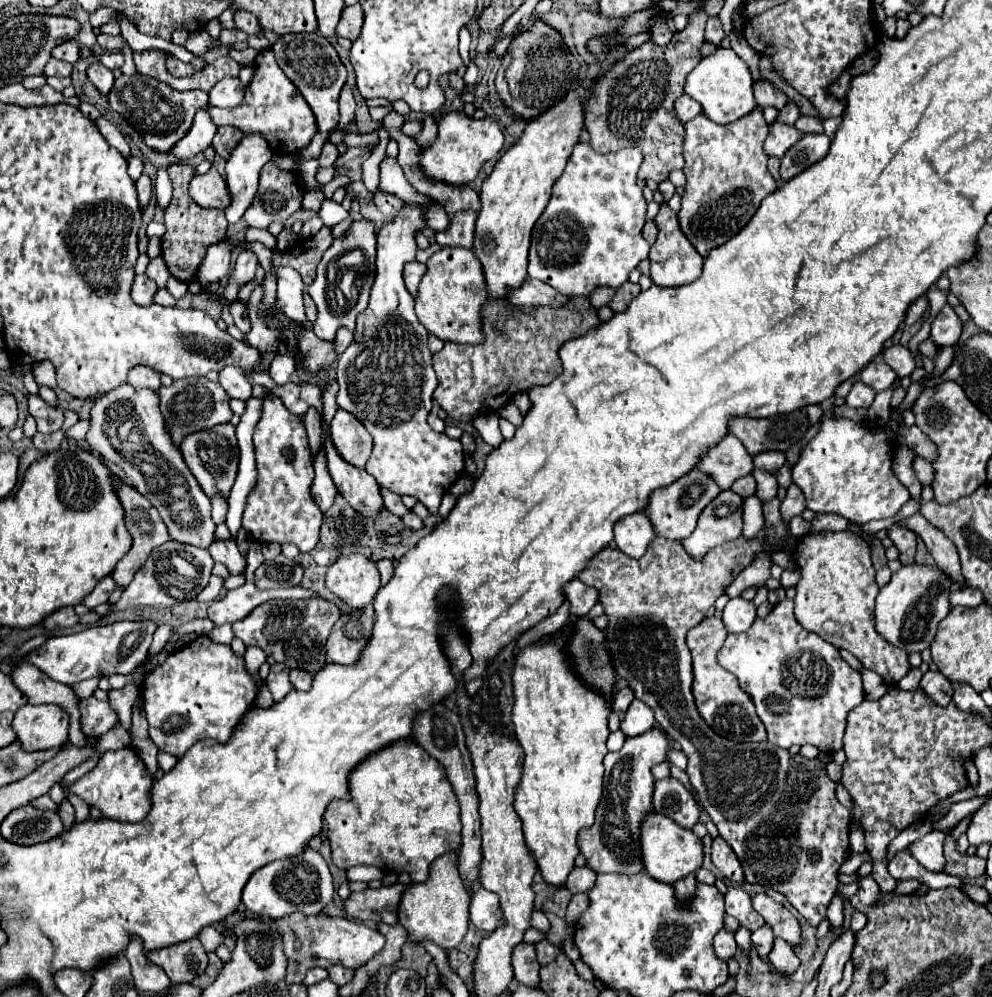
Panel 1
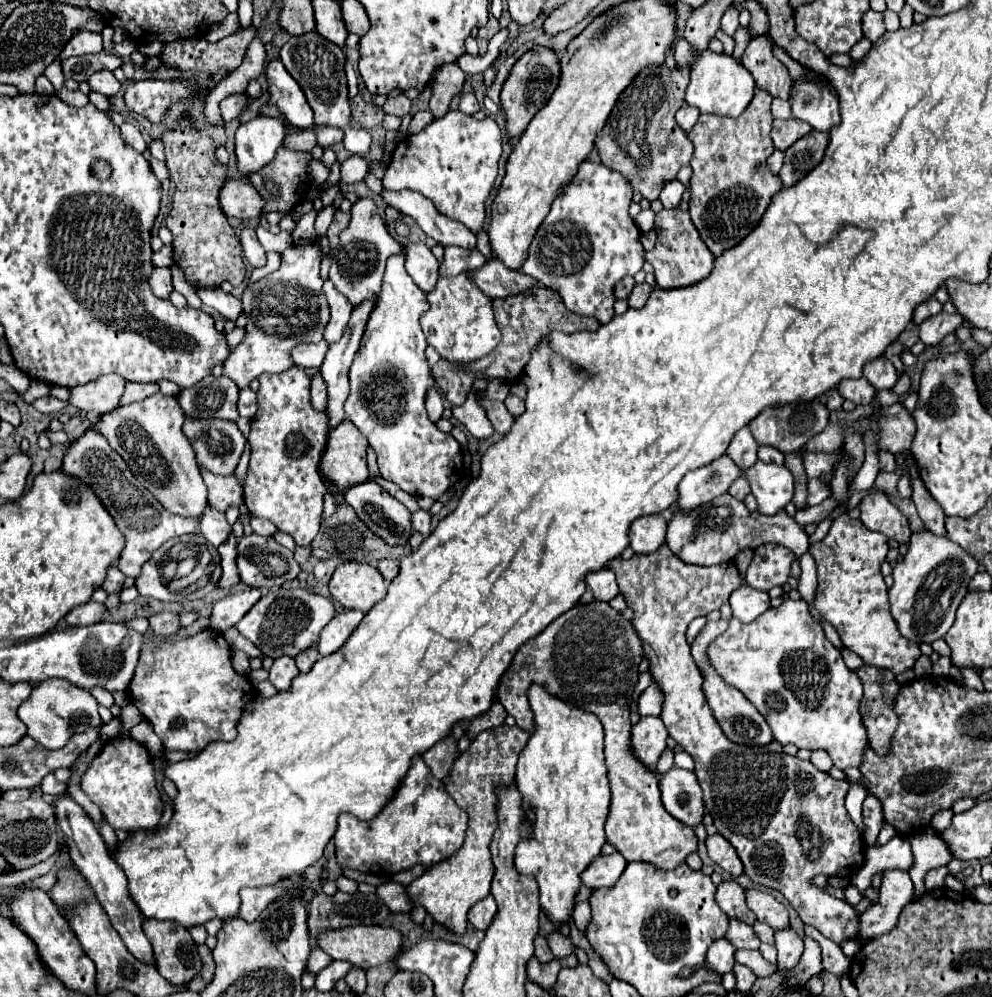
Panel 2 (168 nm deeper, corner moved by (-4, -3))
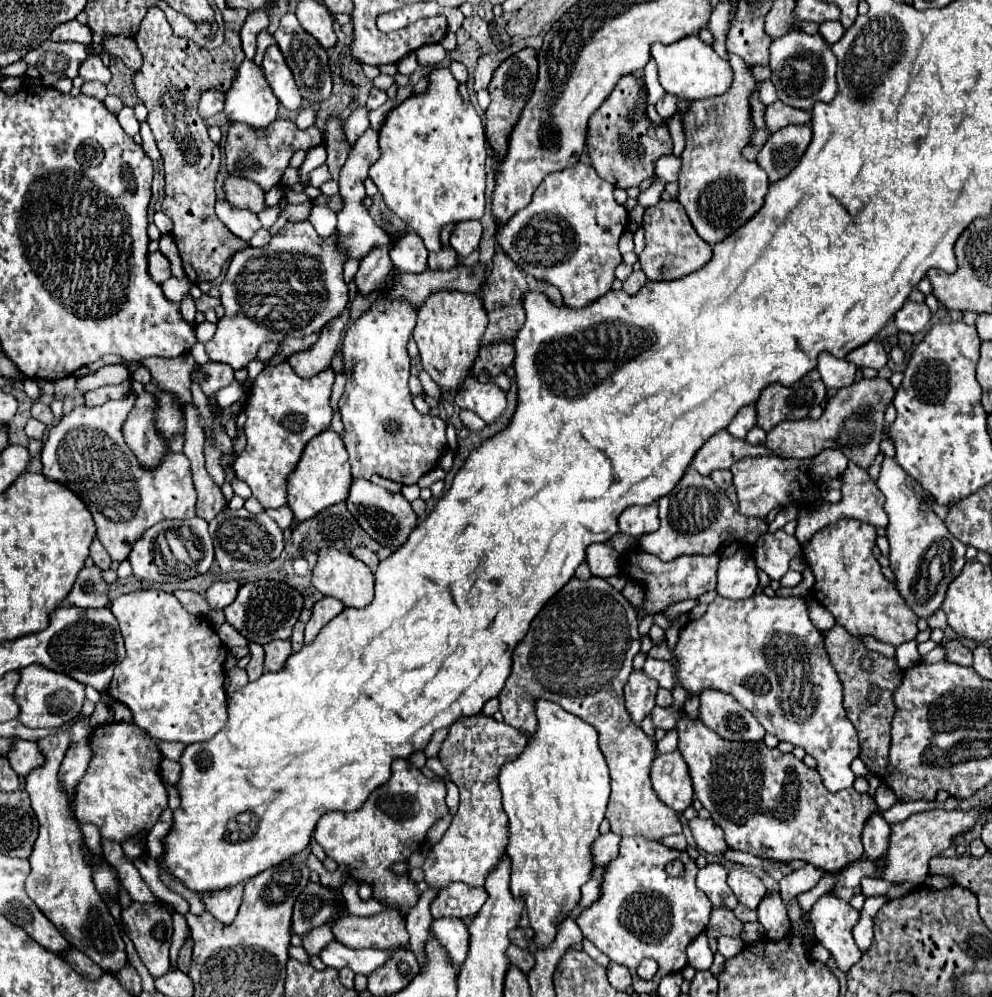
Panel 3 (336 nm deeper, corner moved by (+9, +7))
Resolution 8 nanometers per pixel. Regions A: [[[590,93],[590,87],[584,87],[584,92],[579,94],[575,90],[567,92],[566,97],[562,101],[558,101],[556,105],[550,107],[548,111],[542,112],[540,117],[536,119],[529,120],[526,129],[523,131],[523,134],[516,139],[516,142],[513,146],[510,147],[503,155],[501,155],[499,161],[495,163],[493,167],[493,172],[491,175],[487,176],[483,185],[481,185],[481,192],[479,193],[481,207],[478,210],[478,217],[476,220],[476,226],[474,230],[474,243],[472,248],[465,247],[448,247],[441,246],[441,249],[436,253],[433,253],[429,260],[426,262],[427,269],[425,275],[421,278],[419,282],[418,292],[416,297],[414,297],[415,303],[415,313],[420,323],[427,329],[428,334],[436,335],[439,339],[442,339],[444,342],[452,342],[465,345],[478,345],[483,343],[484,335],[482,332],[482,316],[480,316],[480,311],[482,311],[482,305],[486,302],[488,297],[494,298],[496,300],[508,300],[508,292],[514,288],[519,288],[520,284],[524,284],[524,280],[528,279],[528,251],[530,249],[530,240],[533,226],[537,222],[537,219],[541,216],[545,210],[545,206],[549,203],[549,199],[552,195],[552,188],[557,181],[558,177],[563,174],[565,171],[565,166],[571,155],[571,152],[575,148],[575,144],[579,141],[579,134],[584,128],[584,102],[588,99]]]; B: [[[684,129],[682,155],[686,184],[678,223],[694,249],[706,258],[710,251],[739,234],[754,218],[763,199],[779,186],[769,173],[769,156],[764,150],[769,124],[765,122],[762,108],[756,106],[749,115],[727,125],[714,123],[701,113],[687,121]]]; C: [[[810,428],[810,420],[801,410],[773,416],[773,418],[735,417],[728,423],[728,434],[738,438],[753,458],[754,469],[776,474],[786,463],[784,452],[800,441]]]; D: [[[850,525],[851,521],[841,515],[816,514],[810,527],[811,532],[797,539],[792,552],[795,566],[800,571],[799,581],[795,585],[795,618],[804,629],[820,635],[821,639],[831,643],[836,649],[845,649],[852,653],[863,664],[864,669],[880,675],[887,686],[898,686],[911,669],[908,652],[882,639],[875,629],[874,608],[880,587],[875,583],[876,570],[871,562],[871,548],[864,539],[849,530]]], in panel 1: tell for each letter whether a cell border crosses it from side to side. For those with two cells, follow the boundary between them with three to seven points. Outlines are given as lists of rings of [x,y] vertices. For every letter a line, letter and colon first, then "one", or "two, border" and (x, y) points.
A: two, border (472, 248), (481, 264), (486, 293), (489, 296)
B: one
C: two, border (783, 452), (781, 450), (765, 450), (758, 452), (752, 457)
D: two, border (848, 530), (823, 529), (811, 532)

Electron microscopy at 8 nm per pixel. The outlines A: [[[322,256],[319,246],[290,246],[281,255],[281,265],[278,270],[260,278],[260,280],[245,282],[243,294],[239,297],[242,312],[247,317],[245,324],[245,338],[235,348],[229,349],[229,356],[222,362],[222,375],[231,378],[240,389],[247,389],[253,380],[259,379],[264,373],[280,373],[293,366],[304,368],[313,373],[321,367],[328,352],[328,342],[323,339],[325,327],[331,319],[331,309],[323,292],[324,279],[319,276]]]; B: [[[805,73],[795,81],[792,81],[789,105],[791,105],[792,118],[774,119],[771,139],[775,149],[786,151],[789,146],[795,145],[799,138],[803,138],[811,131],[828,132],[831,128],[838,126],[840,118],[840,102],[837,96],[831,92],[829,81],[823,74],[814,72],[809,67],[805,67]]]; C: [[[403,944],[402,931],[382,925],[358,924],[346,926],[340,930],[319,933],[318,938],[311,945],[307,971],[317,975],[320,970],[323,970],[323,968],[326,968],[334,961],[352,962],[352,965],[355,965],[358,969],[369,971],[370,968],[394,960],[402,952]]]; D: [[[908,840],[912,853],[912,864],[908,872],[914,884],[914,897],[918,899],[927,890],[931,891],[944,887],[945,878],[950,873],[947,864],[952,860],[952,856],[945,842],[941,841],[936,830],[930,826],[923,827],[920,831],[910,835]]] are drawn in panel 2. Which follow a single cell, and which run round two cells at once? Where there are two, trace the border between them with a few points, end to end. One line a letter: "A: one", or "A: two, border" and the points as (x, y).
A: two, border (322, 338), (317, 343), (299, 342), (289, 353), (294, 365)
B: two, border (792, 117), (794, 116), (806, 121), (814, 130)
C: two, border (313, 941), (324, 950), (334, 960)
D: two, border (946, 865), (934, 867), (924, 876), (923, 886), (926, 890)

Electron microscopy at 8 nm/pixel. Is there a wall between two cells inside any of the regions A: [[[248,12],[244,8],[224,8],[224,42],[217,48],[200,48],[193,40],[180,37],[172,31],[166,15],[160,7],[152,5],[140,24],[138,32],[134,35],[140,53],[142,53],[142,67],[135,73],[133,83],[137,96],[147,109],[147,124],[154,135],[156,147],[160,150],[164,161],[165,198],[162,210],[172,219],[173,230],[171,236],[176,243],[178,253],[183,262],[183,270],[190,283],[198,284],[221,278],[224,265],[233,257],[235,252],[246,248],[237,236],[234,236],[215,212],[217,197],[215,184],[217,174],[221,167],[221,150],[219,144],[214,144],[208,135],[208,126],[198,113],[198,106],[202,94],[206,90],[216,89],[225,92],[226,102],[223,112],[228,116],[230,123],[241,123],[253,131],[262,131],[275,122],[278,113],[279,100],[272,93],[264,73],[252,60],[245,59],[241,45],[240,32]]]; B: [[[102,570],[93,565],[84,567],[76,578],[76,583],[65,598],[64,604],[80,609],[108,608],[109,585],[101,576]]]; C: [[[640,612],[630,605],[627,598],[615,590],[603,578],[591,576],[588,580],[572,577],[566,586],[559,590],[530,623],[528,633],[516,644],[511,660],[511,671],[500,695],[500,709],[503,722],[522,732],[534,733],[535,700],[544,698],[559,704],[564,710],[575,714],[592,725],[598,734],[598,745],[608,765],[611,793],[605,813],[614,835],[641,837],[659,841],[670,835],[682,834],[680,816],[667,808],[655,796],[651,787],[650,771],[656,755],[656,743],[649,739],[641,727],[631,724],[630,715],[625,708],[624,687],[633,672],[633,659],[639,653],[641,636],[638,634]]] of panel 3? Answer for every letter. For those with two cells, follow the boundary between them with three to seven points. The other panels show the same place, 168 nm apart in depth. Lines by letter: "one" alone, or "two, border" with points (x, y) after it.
A: two, border (245, 59), (237, 68), (235, 80), (227, 92)
B: one
C: one

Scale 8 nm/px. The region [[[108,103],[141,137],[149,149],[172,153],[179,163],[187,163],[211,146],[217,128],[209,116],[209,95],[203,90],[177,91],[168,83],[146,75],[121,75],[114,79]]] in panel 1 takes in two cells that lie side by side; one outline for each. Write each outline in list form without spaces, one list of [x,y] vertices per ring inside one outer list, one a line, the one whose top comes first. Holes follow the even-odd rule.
[[[139,73],[130,77],[122,74],[114,79],[107,99],[112,112],[121,115],[141,135],[147,147],[157,153],[172,151],[176,143],[191,129],[197,111],[209,106],[209,95],[206,91],[177,91],[168,83]]]
[[[203,107],[195,114],[191,129],[173,147],[172,153],[179,163],[187,163],[197,153],[203,153],[211,146],[217,128],[209,116],[209,108]]]

